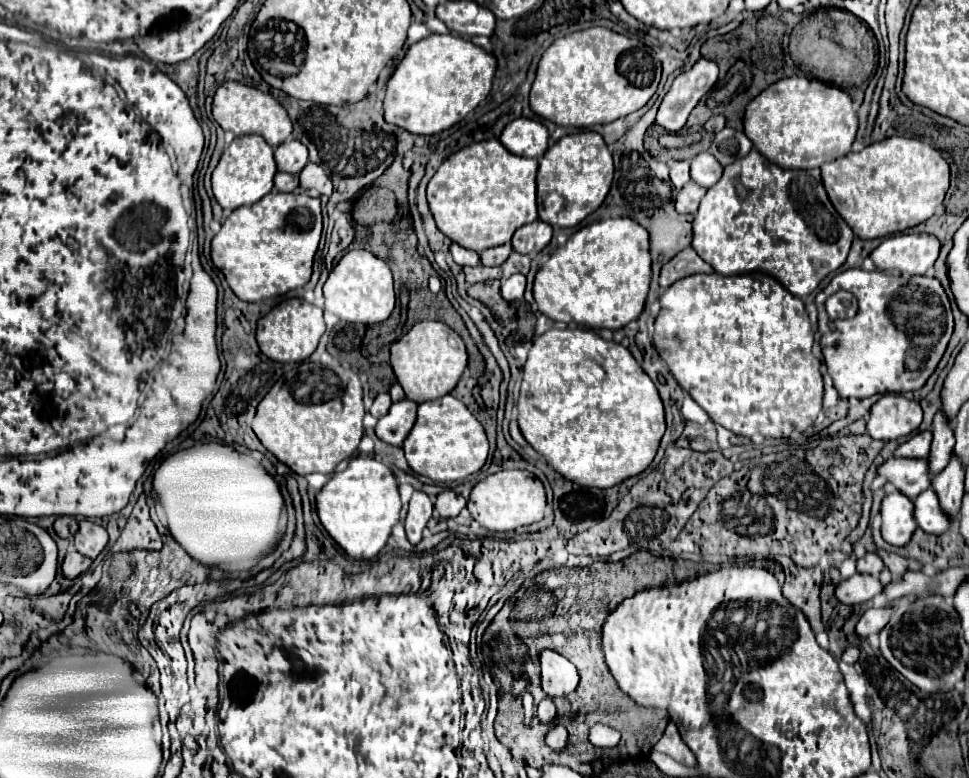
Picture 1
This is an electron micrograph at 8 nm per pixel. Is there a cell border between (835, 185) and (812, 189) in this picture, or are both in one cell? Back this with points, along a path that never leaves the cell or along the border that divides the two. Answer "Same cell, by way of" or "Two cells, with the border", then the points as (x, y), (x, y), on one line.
Two cells, with the border (821, 169), (824, 188), (836, 212), (848, 223), (855, 237)

